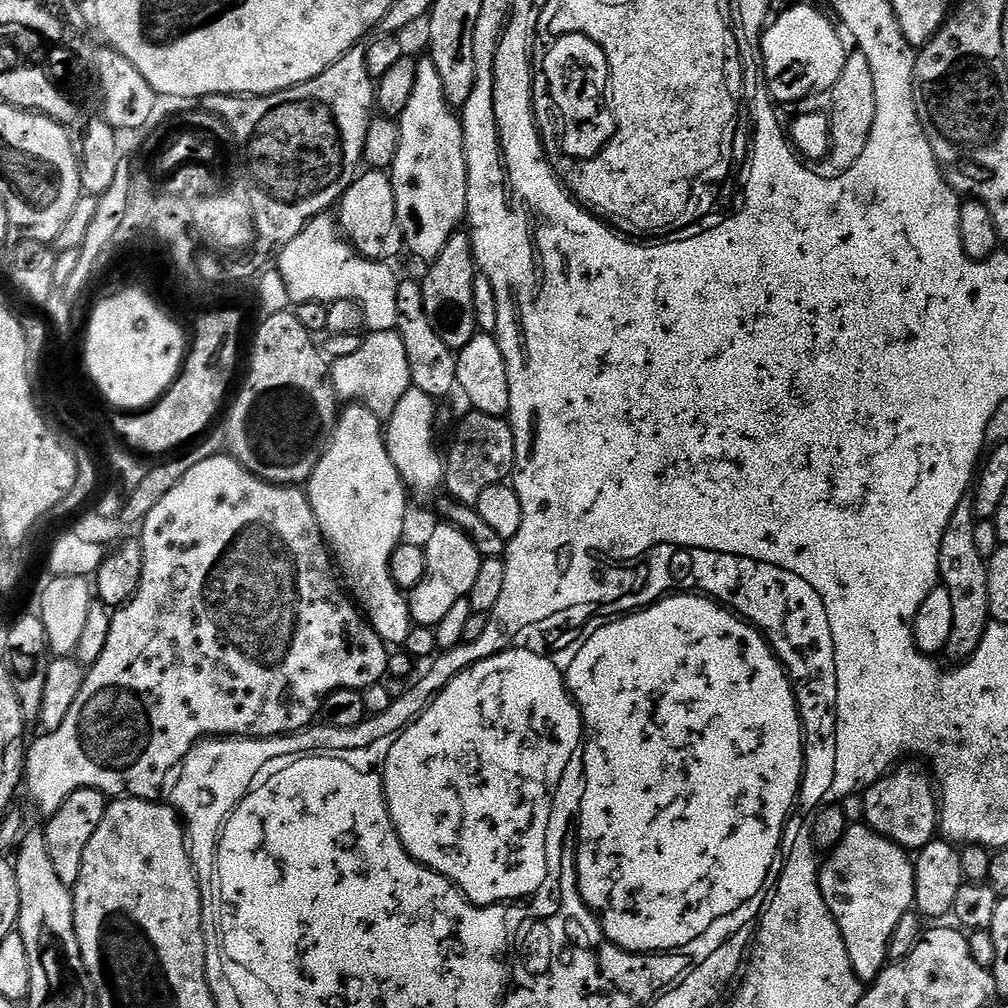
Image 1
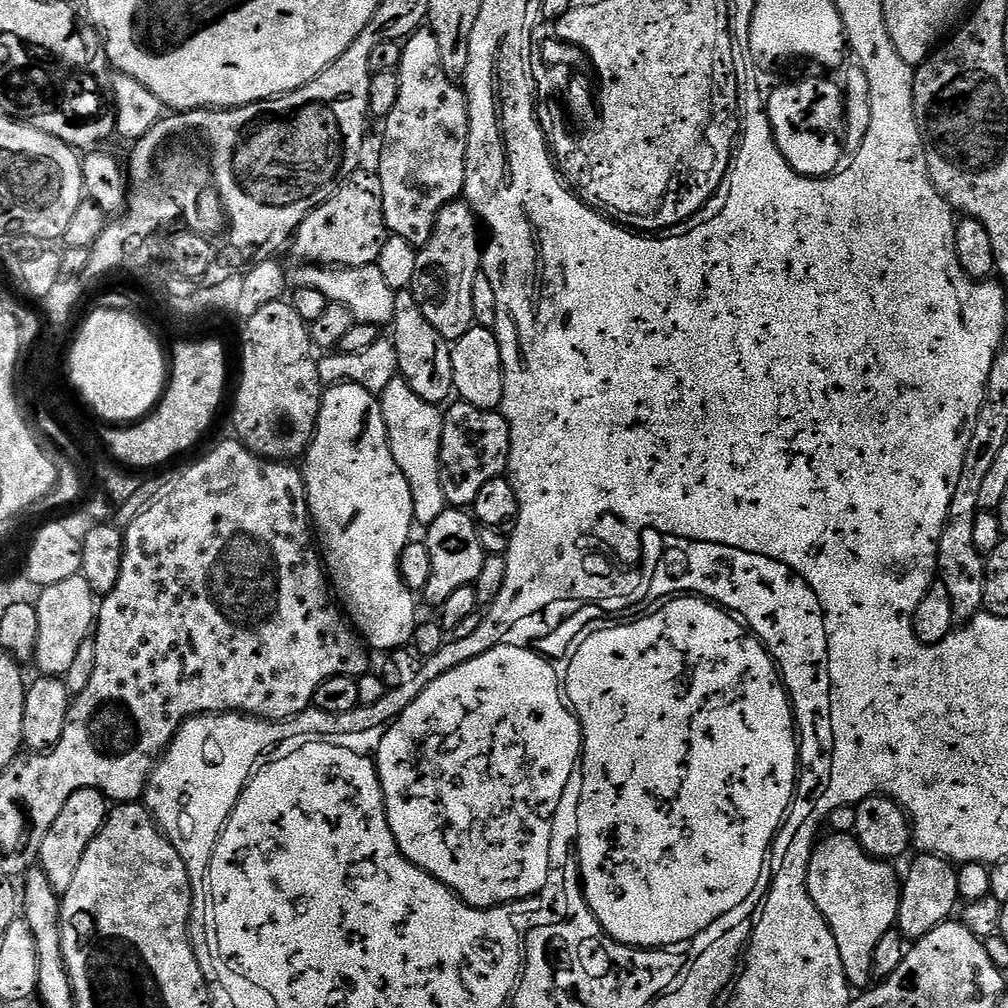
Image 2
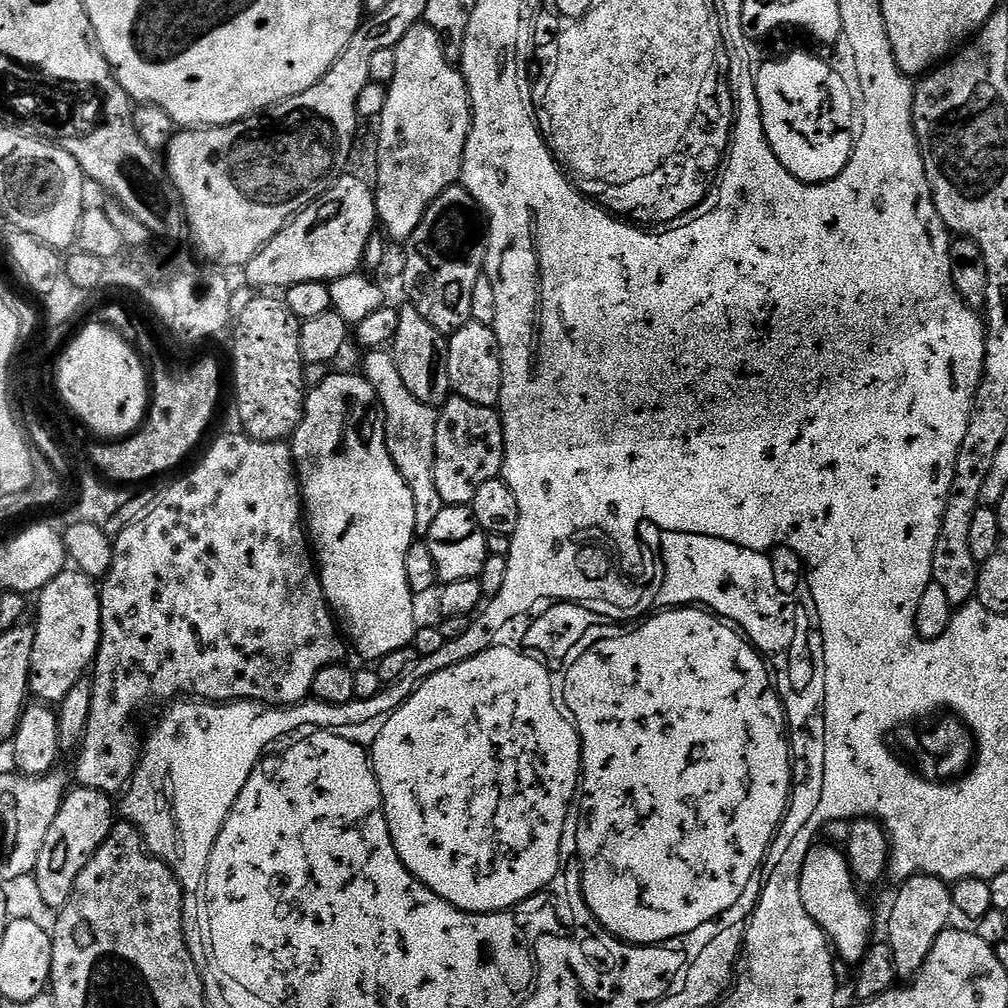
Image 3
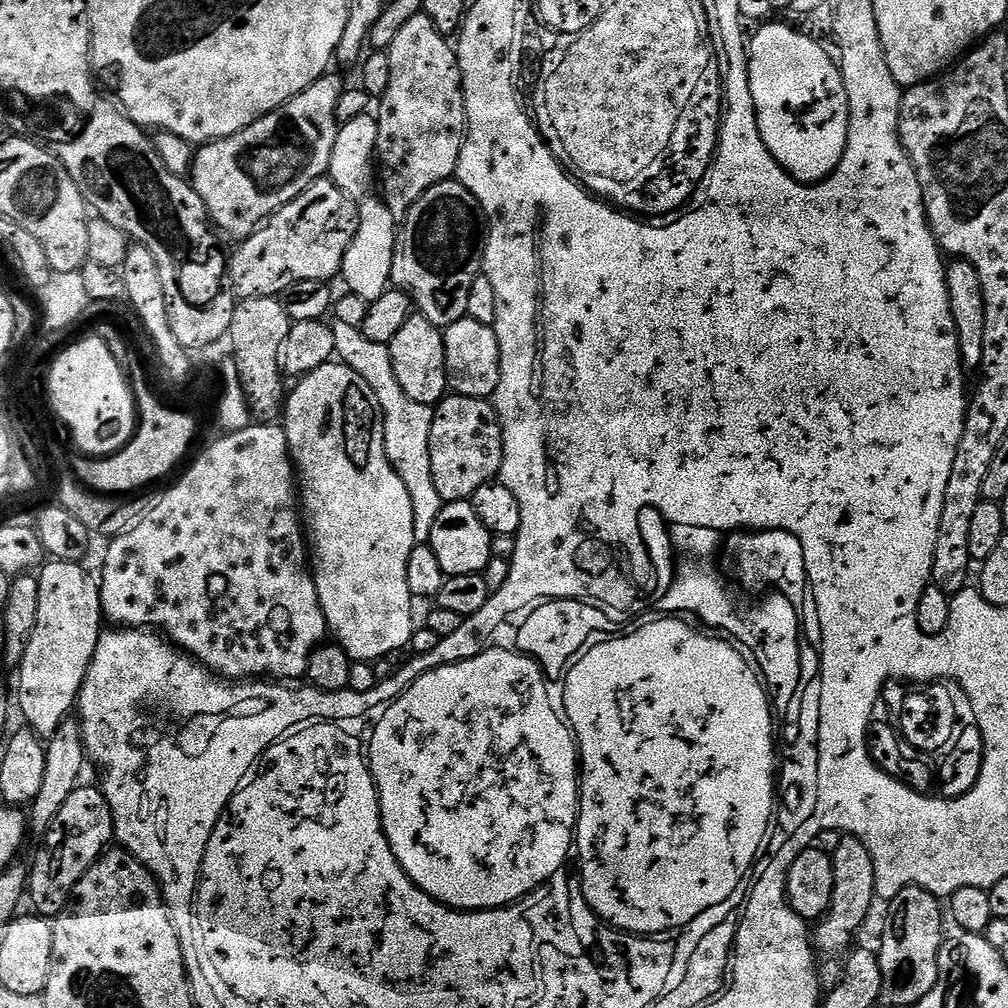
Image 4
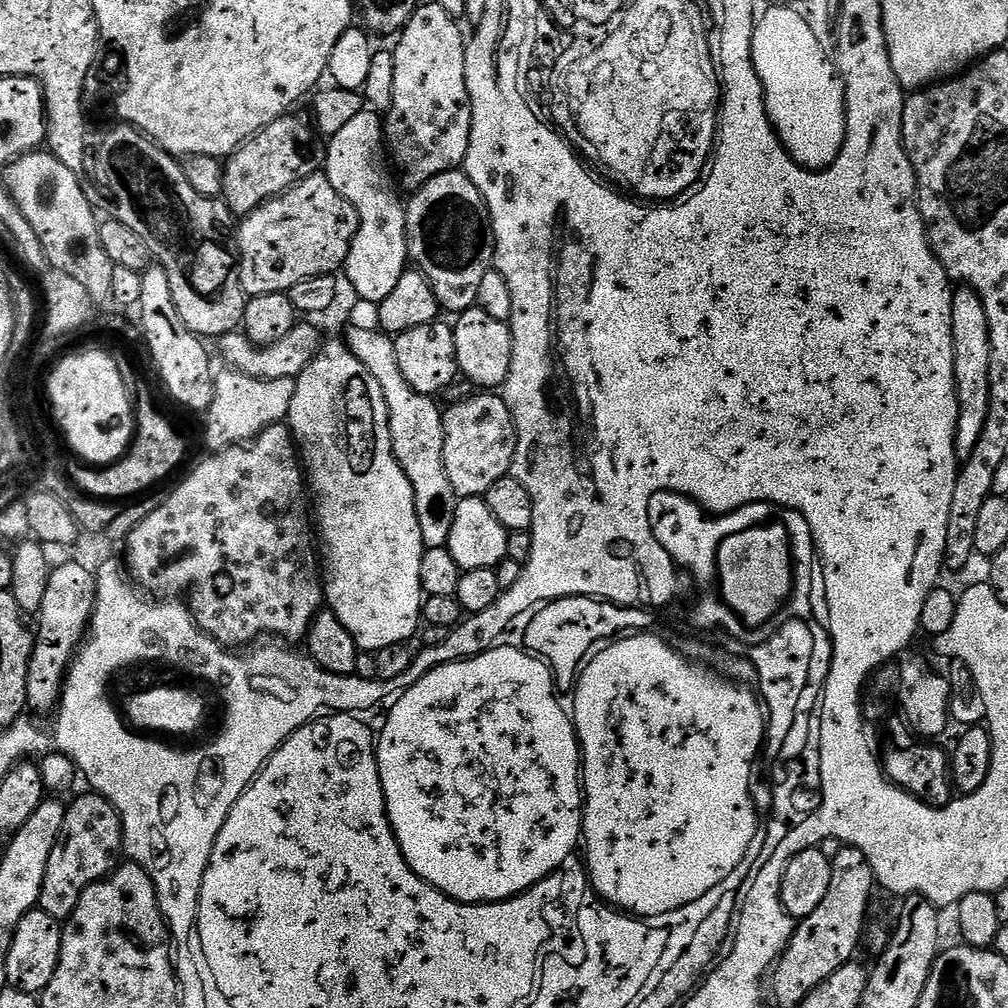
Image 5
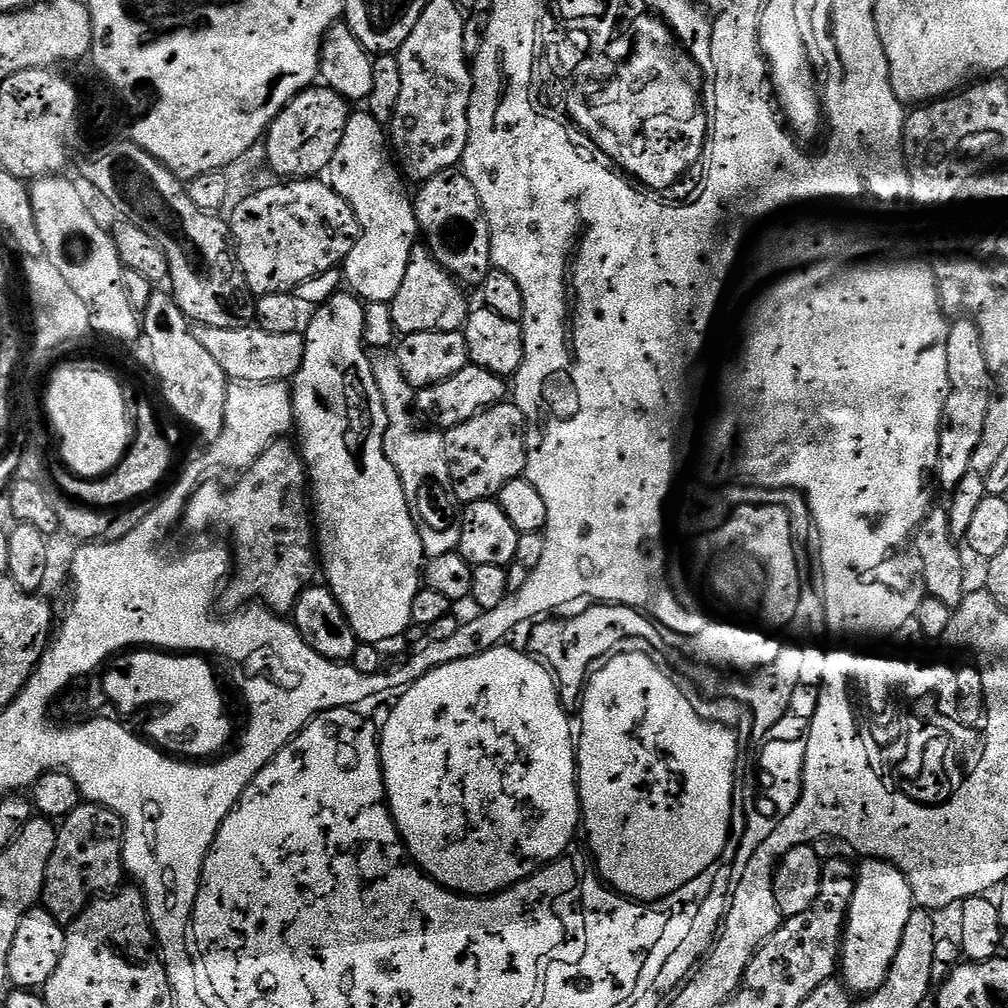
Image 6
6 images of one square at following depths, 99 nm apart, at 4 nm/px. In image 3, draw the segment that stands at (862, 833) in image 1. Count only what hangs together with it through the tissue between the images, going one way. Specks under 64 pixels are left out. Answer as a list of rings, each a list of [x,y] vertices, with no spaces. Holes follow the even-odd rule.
[[[827,842],[820,843],[809,850],[806,862],[802,862],[802,906],[806,906],[806,914],[814,918],[816,925],[828,937],[835,955],[840,955],[846,963],[856,966],[870,947],[868,935],[872,932],[872,912],[860,901],[861,889],[856,877],[852,875],[847,855],[839,847]]]

